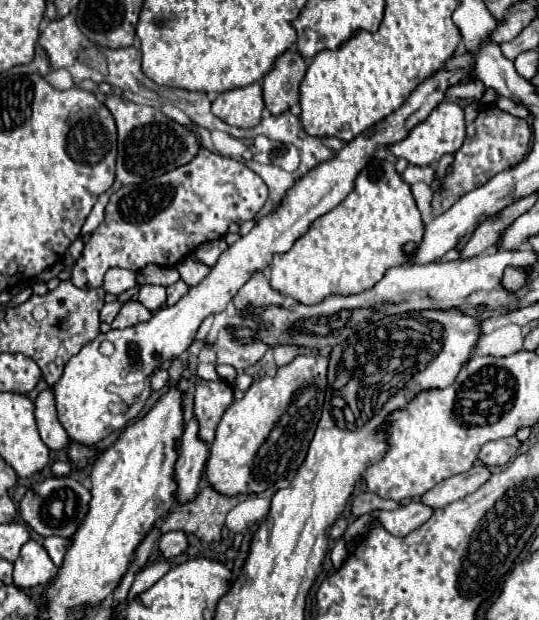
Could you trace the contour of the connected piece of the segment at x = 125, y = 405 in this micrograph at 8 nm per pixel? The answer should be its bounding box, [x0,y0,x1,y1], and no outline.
[53,52,475,446]

